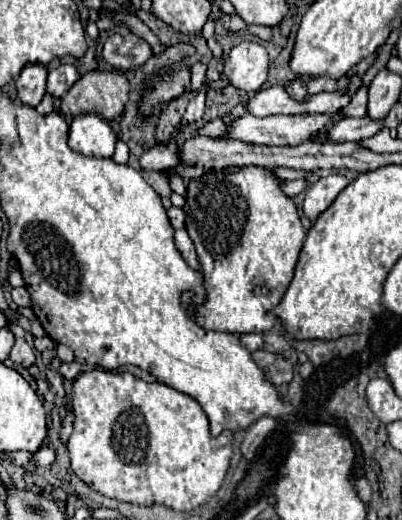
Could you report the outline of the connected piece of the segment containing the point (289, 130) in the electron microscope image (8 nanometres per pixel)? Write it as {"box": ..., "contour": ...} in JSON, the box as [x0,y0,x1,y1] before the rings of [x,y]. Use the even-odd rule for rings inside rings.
{"box":[227,115,335,145],"contour":[[[245,115],[229,125],[227,139],[239,139],[253,145],[297,145],[317,133],[335,115]]]}

